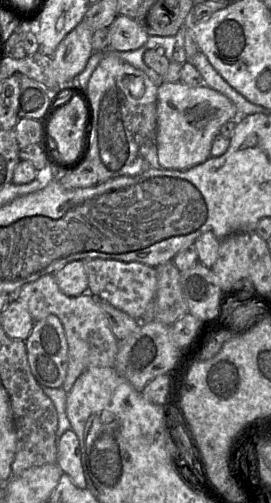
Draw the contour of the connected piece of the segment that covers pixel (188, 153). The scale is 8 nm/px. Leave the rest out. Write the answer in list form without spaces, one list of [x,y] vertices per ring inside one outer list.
[[[181,81],[165,82],[157,90],[156,145],[159,166],[185,170],[211,157],[213,139],[221,126],[239,117],[235,104],[208,86],[194,87]]]

